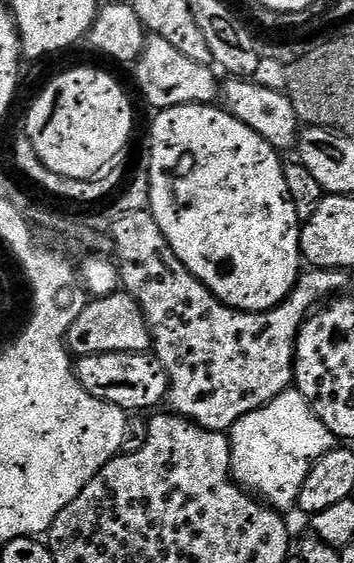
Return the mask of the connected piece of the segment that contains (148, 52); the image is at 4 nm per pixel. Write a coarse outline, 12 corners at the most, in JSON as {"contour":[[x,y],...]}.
{"contour":[[146,37],[137,86],[160,112],[219,98],[212,65]]}

